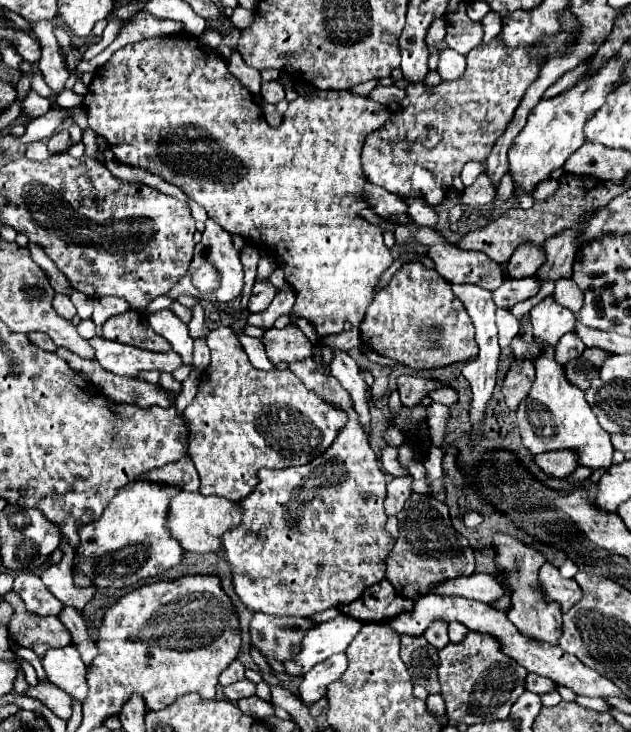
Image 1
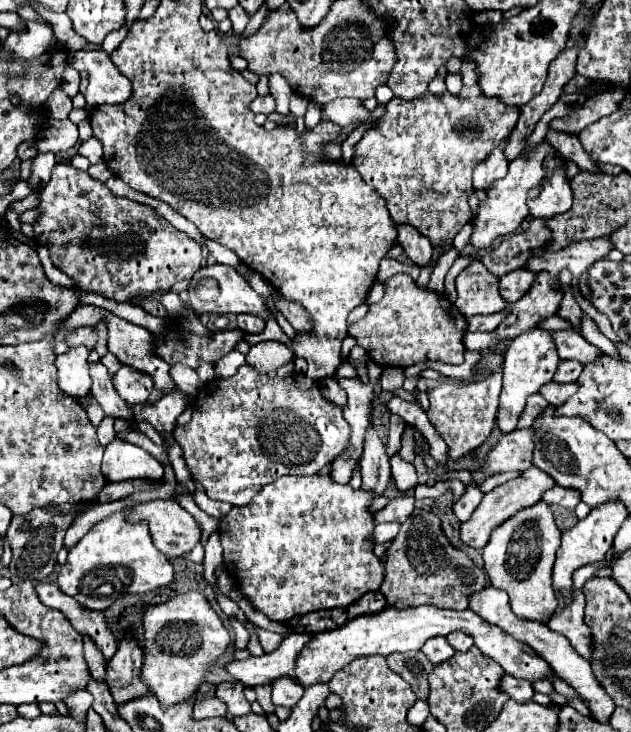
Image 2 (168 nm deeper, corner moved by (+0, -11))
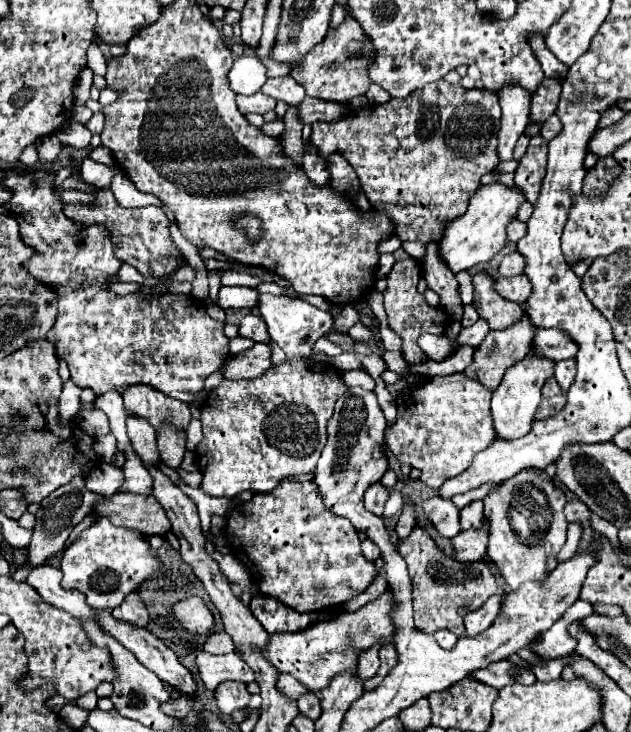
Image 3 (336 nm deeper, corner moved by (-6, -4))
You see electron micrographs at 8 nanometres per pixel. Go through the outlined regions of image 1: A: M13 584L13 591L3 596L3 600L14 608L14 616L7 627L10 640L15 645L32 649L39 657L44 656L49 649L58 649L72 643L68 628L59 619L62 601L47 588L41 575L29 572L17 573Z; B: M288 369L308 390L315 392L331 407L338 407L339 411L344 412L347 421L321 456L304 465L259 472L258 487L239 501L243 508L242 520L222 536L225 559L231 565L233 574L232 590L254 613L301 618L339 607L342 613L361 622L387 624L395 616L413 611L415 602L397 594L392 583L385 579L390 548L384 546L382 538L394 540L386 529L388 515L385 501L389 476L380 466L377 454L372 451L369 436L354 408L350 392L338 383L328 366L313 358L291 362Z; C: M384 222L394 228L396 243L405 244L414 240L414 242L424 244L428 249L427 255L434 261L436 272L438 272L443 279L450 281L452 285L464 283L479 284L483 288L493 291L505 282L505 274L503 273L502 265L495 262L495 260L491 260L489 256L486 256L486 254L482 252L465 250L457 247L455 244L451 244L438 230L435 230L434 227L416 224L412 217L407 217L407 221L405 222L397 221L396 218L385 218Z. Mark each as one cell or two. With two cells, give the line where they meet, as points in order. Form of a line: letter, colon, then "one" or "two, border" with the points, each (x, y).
A: two, border (12, 591), (19, 595), (25, 607), (32, 612), (58, 616)
B: two, border (384, 579), (370, 585), (352, 602), (345, 603), (339, 607)
C: one

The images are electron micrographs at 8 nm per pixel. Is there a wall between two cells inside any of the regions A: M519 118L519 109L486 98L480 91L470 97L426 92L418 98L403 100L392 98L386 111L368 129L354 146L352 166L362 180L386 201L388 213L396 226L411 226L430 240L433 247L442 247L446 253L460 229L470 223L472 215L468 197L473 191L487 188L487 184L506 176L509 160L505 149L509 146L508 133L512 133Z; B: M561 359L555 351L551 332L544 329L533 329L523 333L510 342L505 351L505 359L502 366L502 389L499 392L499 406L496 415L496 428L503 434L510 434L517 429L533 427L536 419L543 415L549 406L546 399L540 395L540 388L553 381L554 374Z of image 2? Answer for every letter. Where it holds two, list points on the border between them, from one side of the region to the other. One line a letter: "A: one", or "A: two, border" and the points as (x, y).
A: two, border (507, 136), (473, 169), (472, 187), (474, 190)
B: two, border (538, 392), (535, 392), (525, 402), (525, 407), (517, 420), (517, 428)

